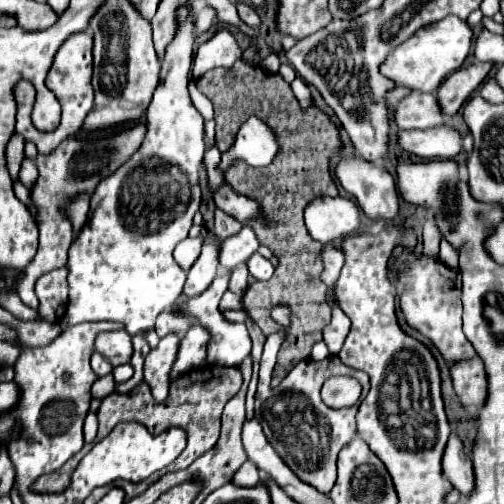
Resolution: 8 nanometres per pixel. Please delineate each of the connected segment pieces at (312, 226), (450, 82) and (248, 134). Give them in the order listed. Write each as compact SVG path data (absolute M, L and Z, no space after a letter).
M318 197L306 207L304 219L312 239L332 243L358 231L360 209L346 197Z
M474 63L468 67L460 67L452 75L448 75L436 91L444 115L454 115L462 107L462 103L470 97L470 93L486 79L490 69L492 69L490 63Z
M250 117L240 127L234 147L222 153L220 167L222 171L226 171L234 159L244 159L247 164L255 168L266 167L272 162L278 150L279 146L272 129L258 117Z

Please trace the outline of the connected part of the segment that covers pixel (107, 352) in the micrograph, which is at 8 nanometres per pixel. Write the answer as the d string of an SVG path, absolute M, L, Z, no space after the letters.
M124 329L112 331L112 333L100 333L96 337L96 351L104 355L114 367L128 363L132 357L130 335Z

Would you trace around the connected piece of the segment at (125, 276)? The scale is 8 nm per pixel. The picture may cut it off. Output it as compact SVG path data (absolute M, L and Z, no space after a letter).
M180 9L178 11L178 31L176 31L176 37L174 41L166 47L166 55L164 55L164 61L162 61L162 73L160 73L160 83L154 91L154 99L146 111L146 137L140 145L140 149L132 155L132 159L128 159L128 163L124 163L122 167L118 167L116 173L104 177L100 181L100 185L96 187L96 191L92 193L92 201L90 201L90 219L88 219L88 225L86 229L80 231L78 239L70 245L70 253L68 253L68 285L70 285L70 297L68 297L68 323L62 325L62 331L68 327L68 325L76 325L76 323L84 323L84 321L118 321L118 323L124 323L126 331L130 335L136 335L140 331L146 331L146 329L152 329L154 327L154 321L156 317L172 307L176 303L176 299L180 297L182 293L182 285L186 281L186 271L180 269L180 265L174 261L172 257L172 251L174 247L188 237L188 231L192 227L192 217L194 213L198 211L200 207L200 183L198 183L198 165L204 157L204 119L202 115L198 113L198 109L192 105L190 101L190 95L188 95L188 75L190 75L190 65L192 65L192 43L194 43L194 17L186 11L186 9Z

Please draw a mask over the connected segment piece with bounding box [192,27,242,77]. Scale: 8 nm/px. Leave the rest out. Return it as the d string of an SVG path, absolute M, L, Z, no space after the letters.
M221 27L210 41L202 43L198 49L198 61L194 61L192 73L200 77L212 67L231 67L241 58L242 51L234 35L227 28Z

